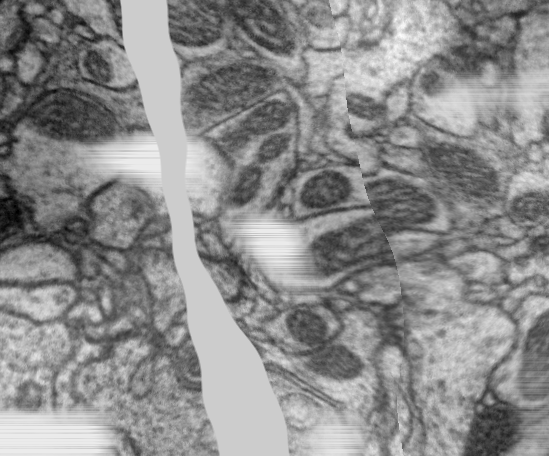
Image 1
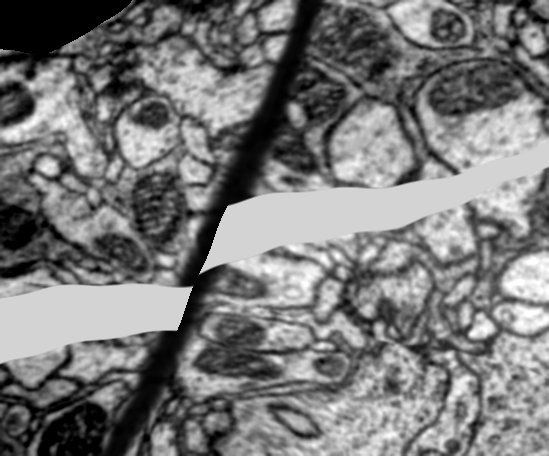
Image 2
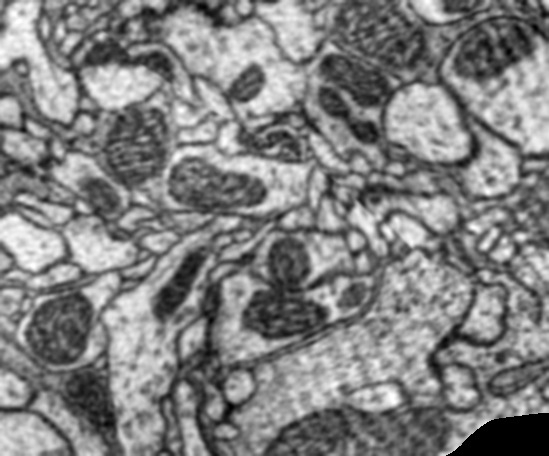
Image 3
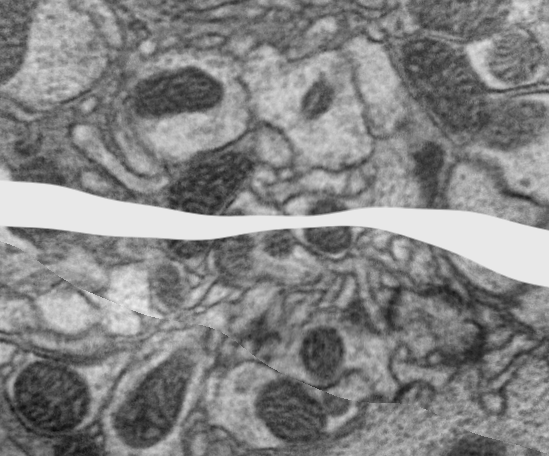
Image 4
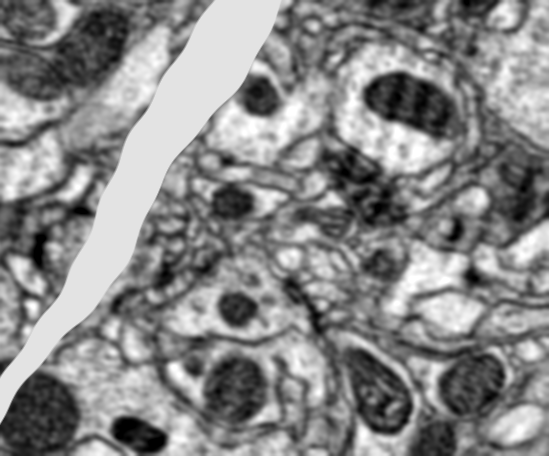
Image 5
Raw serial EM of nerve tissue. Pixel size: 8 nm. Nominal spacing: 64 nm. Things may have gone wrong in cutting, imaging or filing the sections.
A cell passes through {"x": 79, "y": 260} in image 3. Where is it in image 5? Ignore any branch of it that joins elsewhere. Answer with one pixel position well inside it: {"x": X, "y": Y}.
{"x": 430, "y": 270}

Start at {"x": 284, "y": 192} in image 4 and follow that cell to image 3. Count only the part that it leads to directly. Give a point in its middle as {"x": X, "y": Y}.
{"x": 207, "y": 131}

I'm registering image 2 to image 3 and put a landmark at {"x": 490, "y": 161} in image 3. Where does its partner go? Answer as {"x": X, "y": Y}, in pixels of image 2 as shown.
{"x": 450, "y": 220}

